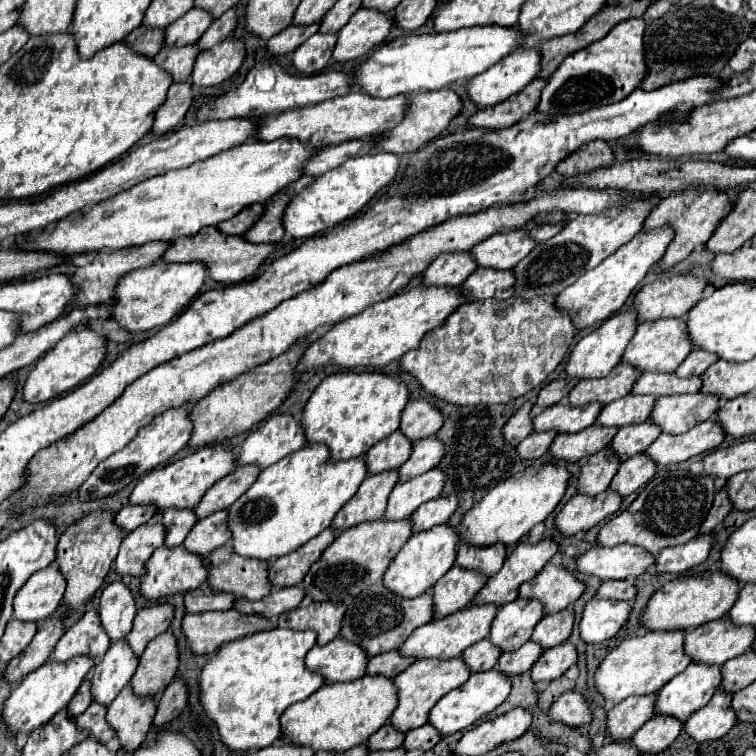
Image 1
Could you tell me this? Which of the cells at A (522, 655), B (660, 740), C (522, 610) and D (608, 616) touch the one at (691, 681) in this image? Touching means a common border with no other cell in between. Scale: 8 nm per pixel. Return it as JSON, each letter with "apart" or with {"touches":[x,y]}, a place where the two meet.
{"A":"apart","B":{"touches":[671,715]},"C":"apart","D":"apart"}

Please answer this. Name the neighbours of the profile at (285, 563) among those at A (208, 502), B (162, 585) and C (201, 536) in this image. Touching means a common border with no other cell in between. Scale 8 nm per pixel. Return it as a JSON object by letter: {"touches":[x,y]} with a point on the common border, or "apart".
{"A":"apart","B":"apart","C":"apart"}

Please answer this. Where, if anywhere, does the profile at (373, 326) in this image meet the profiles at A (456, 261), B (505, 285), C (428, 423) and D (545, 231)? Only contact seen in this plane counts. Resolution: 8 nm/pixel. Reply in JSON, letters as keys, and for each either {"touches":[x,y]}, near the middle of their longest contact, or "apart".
{"A":{"touches":[441,285]},"B":{"touches":[464,293]},"C":"apart","D":"apart"}

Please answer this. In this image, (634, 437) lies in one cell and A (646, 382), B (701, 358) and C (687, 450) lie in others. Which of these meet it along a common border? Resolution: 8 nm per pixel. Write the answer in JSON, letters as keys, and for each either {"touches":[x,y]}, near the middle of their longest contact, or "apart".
{"A":"apart","B":"apart","C":{"touches":[654,441]}}

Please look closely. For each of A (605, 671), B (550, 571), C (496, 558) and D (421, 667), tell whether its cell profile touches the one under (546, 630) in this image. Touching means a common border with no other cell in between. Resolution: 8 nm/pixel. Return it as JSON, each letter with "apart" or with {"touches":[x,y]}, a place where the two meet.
{"A":"apart","B":{"touches":[558,611]},"C":"apart","D":"apart"}

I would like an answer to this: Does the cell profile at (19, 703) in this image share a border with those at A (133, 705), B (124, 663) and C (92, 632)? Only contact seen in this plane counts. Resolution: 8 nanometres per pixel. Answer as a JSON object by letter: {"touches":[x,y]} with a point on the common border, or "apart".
{"A":"apart","B":{"touches":[92,667]},"C":{"touches":[73,656]}}

